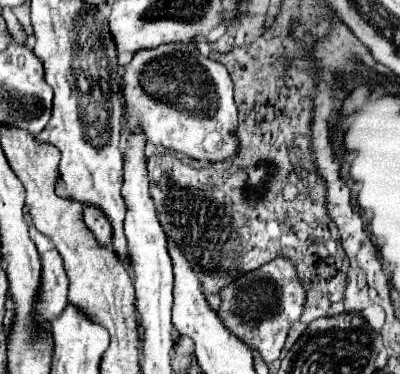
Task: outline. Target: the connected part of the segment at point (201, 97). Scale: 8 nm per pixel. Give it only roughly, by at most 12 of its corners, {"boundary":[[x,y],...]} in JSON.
{"boundary":[[190,43],[120,75],[126,131],[200,161],[236,155],[226,67]]}

